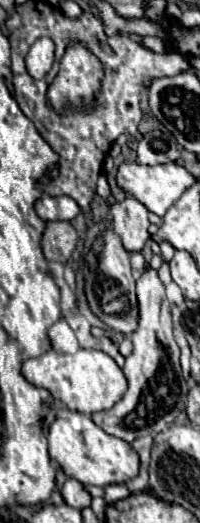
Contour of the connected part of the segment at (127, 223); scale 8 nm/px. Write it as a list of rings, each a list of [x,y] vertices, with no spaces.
[[[101,173],[97,180],[96,192],[108,203],[113,216],[113,228],[121,236],[125,250],[141,250],[149,238],[147,208],[133,196],[127,196],[121,204],[117,203],[110,192],[105,173]]]

